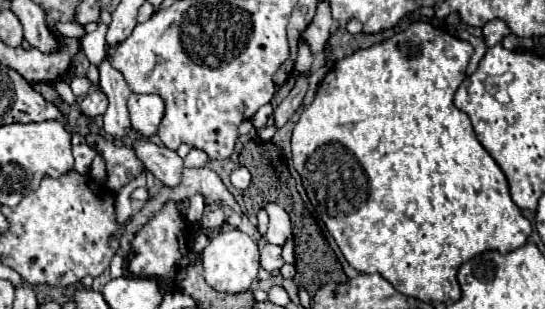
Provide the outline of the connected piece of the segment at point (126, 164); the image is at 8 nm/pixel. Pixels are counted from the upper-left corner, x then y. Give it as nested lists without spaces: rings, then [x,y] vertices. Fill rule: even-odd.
[[[97,133],[83,135],[83,143],[89,143],[105,159],[107,165],[107,187],[111,191],[119,191],[123,185],[127,185],[137,173],[141,173],[143,163],[135,157],[133,149],[129,147],[115,147],[105,137]]]

